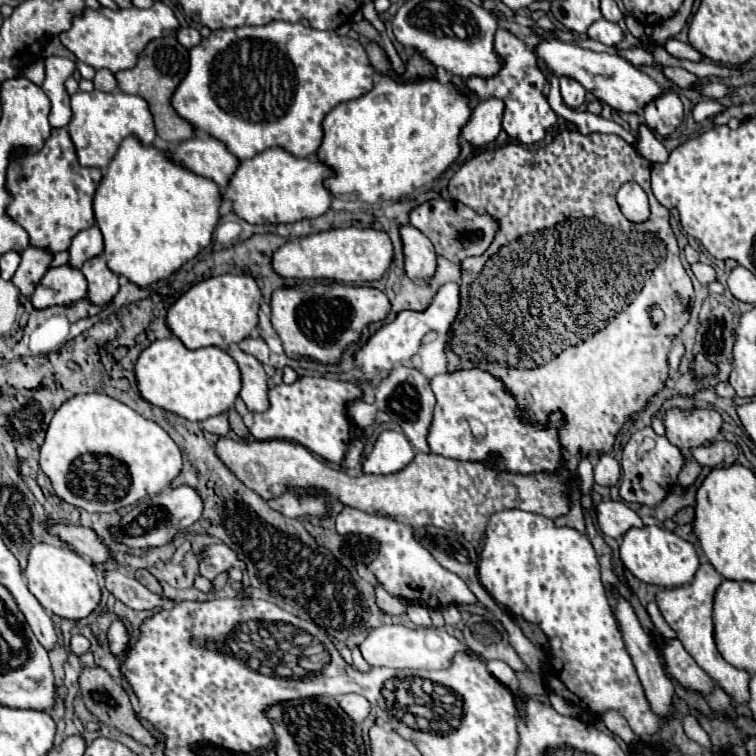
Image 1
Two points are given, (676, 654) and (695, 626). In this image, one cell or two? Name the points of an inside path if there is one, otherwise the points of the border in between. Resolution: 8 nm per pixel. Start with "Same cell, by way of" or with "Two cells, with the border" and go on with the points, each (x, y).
Two cells, with the border (677, 638), (684, 646), (684, 649), (694, 658), (694, 661), (715, 681), (715, 684)

